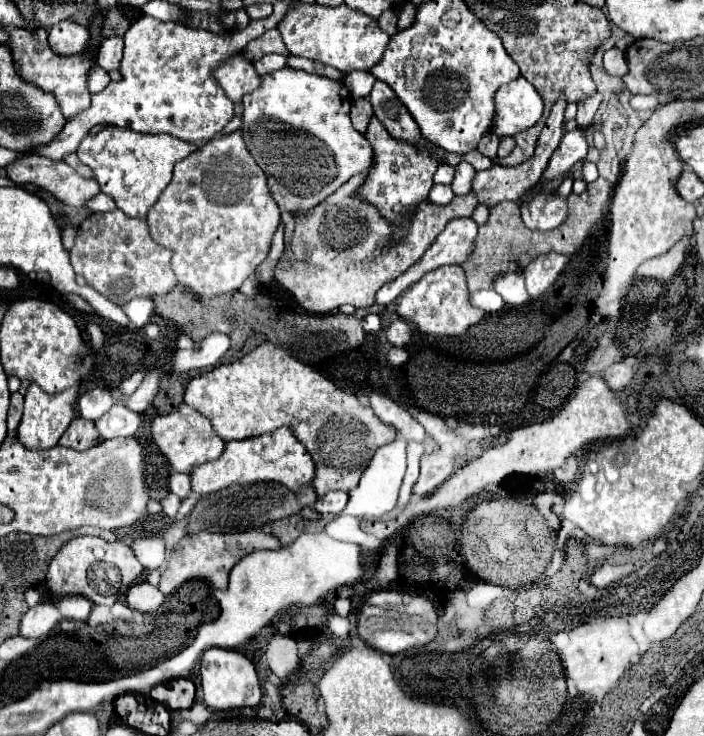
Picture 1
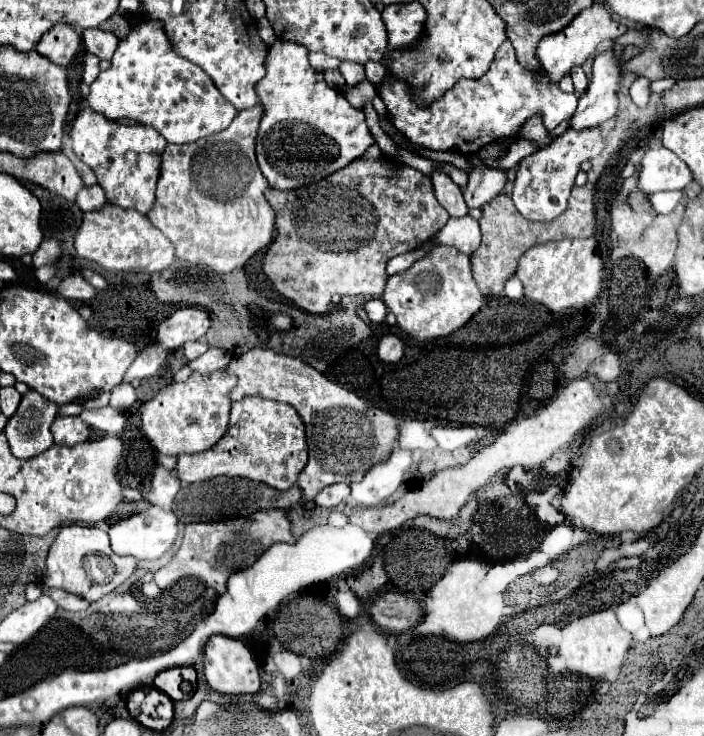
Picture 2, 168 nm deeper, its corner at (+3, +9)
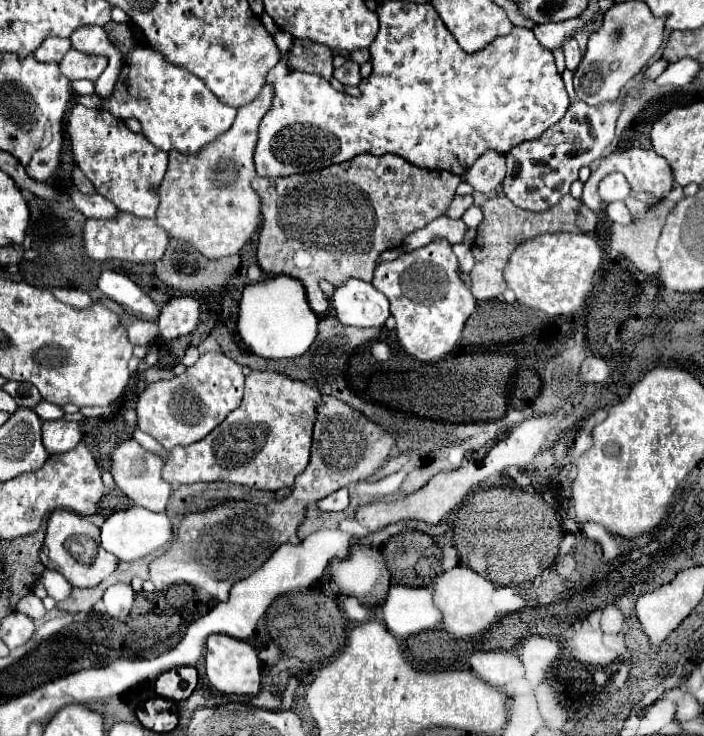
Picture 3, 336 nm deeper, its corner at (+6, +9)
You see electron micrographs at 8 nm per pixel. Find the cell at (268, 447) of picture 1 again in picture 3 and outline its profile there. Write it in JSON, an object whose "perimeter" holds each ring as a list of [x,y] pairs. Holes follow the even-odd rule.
{"perimeter":[[[251,371],[245,379],[241,405],[209,437],[167,453],[163,477],[173,487],[197,481],[231,481],[263,491],[291,487],[309,461],[315,403],[321,399],[313,387],[281,373]]]}

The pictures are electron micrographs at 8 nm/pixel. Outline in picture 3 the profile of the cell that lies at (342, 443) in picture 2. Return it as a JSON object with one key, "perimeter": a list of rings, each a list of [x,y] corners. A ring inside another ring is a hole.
{"perimeter":[[[323,395],[313,425],[311,459],[307,469],[295,479],[291,495],[283,501],[271,501],[265,507],[247,501],[229,501],[215,509],[185,515],[173,545],[151,563],[149,579],[159,591],[175,583],[187,583],[195,589],[205,589],[217,601],[227,601],[231,585],[257,569],[257,557],[261,565],[279,545],[299,543],[297,527],[309,503],[317,503],[341,487],[369,479],[385,465],[393,447],[395,437],[379,423],[373,423],[345,401]]]}

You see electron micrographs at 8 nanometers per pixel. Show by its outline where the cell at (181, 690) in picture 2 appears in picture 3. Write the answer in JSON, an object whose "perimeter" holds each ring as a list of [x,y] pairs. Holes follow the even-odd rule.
{"perimeter":[[[177,667],[177,669],[171,669],[157,677],[155,693],[165,699],[183,701],[183,699],[189,699],[195,685],[197,685],[195,667]]]}

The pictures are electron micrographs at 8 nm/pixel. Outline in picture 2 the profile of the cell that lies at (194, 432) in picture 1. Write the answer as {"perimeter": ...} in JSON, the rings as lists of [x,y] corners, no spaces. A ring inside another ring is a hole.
{"perimeter":[[[226,369],[202,375],[192,371],[184,383],[170,383],[160,389],[150,401],[140,407],[142,429],[152,443],[164,455],[198,453],[210,449],[226,431],[232,409],[230,389],[236,385],[236,375],[228,375]]]}

